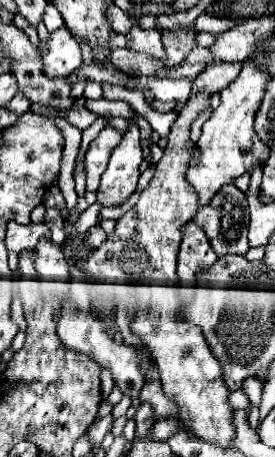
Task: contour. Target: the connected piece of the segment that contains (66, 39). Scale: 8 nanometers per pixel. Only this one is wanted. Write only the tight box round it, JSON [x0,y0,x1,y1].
[39,27,83,77]

